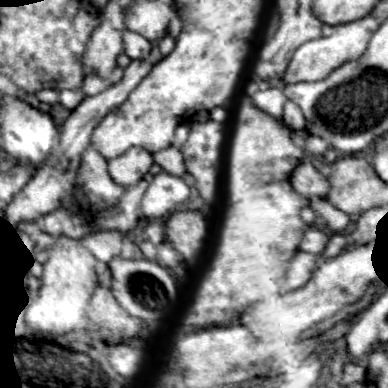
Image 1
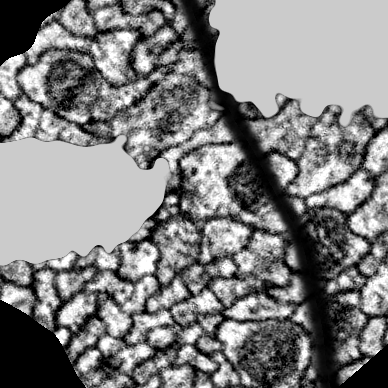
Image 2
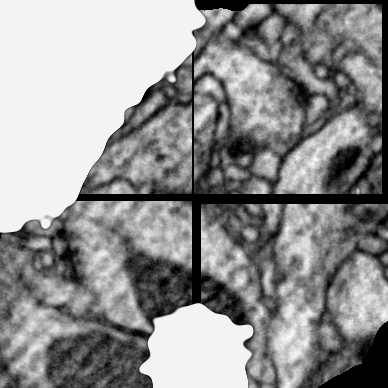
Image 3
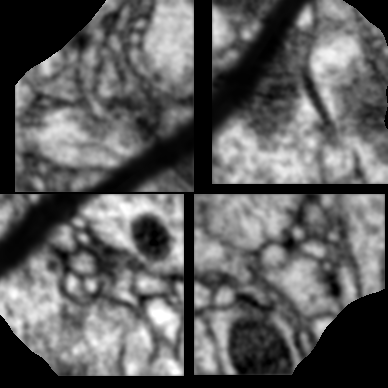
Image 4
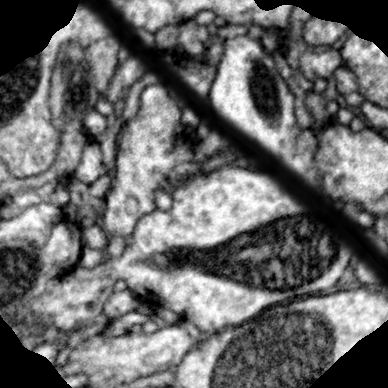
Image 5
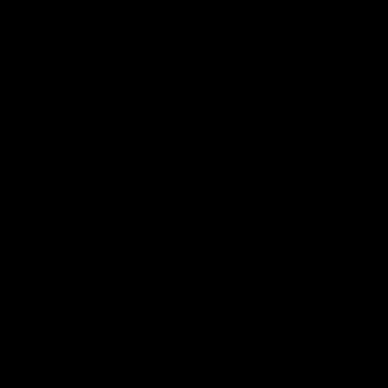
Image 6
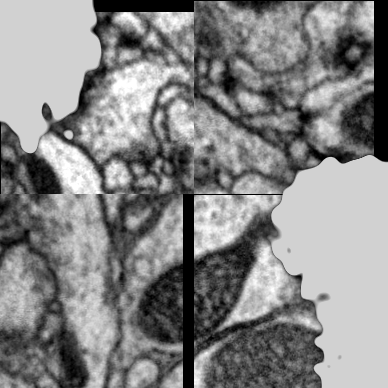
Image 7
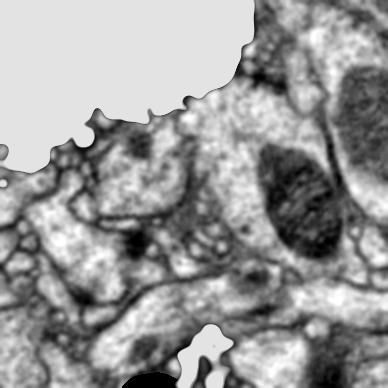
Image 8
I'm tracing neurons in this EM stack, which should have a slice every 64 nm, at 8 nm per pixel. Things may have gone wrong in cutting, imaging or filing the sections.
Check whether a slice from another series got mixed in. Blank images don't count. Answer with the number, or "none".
2

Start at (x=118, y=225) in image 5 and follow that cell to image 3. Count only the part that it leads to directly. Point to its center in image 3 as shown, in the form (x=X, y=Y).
(x=175, y=152)

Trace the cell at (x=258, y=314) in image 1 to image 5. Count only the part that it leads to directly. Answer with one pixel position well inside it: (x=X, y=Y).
(x=109, y=362)

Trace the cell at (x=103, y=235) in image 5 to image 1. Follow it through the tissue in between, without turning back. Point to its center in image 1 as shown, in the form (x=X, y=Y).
(x=294, y=118)

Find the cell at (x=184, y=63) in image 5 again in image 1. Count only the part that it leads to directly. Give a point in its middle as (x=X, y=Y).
(x=193, y=79)

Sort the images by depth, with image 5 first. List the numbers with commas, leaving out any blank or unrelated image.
5, 7, 3, 8, 4, 1

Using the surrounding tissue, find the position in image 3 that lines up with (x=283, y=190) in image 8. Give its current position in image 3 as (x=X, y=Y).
(x=179, y=288)

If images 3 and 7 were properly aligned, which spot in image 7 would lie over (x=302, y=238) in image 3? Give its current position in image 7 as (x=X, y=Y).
(x=80, y=228)

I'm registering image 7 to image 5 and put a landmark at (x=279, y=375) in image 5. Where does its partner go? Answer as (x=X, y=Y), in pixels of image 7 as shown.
(x=270, y=382)

